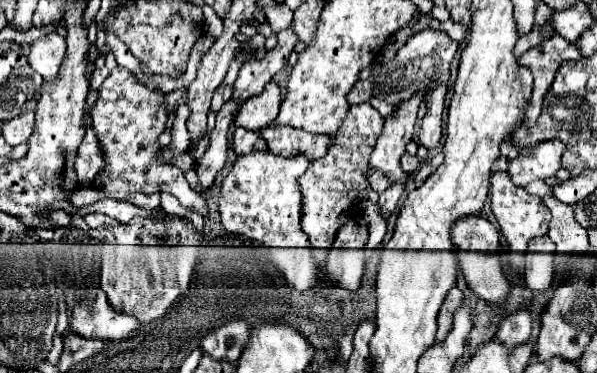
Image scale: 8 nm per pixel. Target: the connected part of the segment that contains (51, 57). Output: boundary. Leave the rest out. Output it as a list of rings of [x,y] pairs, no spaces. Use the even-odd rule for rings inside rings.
[[[52,31],[42,39],[32,41],[30,45],[22,45],[22,53],[28,59],[30,67],[38,71],[46,81],[50,81],[52,77],[56,77],[56,69],[60,69],[60,63],[66,53],[64,37]]]

